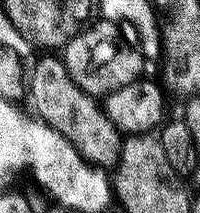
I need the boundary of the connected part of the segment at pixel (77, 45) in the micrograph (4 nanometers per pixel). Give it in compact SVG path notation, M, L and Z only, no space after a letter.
M93 21L63 48L67 73L71 73L79 89L91 96L103 97L110 91L131 85L136 79L142 78L144 71L141 70L147 66L147 60L133 43L129 44L121 36L120 29L116 22Z

